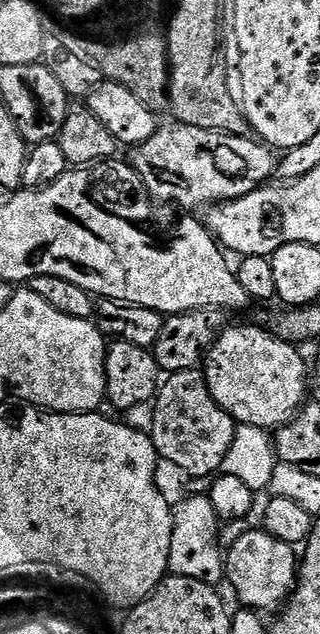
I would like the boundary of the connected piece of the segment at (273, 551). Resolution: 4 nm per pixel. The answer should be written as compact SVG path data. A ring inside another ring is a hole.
M265 530L246 532L224 556L224 576L234 587L239 605L250 610L278 610L285 605L296 583L296 556L291 545L269 536Z

